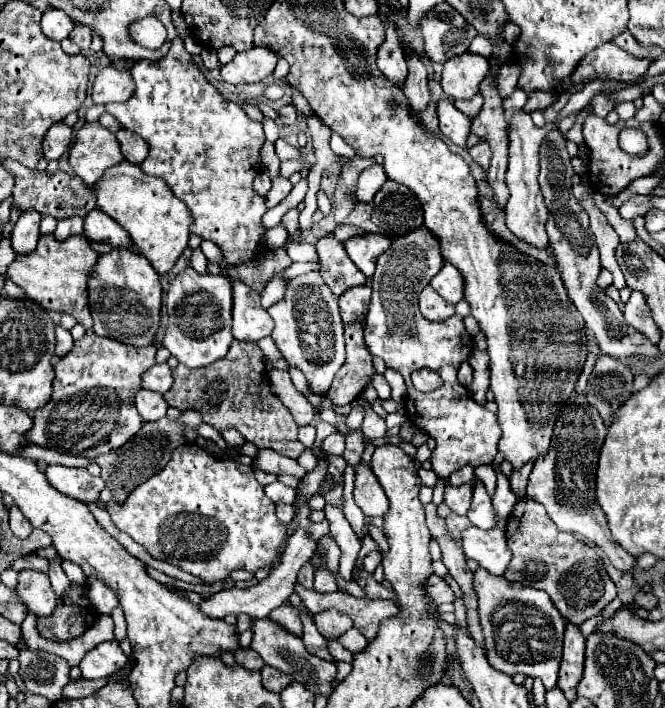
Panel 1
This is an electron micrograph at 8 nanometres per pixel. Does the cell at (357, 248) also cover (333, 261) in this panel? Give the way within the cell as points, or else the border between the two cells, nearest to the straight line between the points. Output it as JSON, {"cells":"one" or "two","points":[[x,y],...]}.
{"cells":"two","points":[[343,243],[344,249],[348,253],[350,260],[354,262],[354,264],[358,267],[358,270],[362,272],[362,274],[365,274],[370,279]]}

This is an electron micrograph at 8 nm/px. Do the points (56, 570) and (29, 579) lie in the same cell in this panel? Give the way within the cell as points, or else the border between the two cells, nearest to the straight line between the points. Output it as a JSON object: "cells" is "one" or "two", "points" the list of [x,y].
{"cells":"two","points":[[47,574],[48,578],[50,579],[52,588],[54,589],[55,597],[57,597],[57,599]]}

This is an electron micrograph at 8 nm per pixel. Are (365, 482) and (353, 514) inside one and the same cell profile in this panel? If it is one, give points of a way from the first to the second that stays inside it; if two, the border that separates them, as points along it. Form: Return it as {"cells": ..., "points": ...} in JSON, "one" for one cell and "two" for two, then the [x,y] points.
{"cells":"two","points":[[355,469],[356,481],[354,482],[354,500],[356,501],[356,504],[360,507],[360,510],[364,512],[364,516],[366,517]]}

